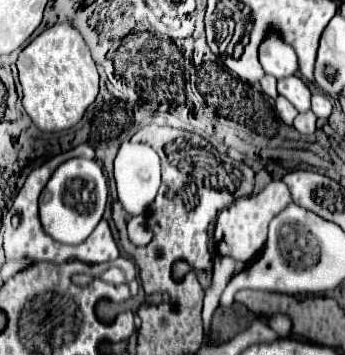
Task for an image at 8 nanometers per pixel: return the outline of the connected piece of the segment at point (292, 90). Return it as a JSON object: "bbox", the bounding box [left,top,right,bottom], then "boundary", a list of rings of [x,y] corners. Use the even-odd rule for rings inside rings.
{"bbox":[278,76,310,112],"boundary":[[[298,76],[278,80],[278,94],[284,96],[298,112],[310,110],[310,90]]]}

